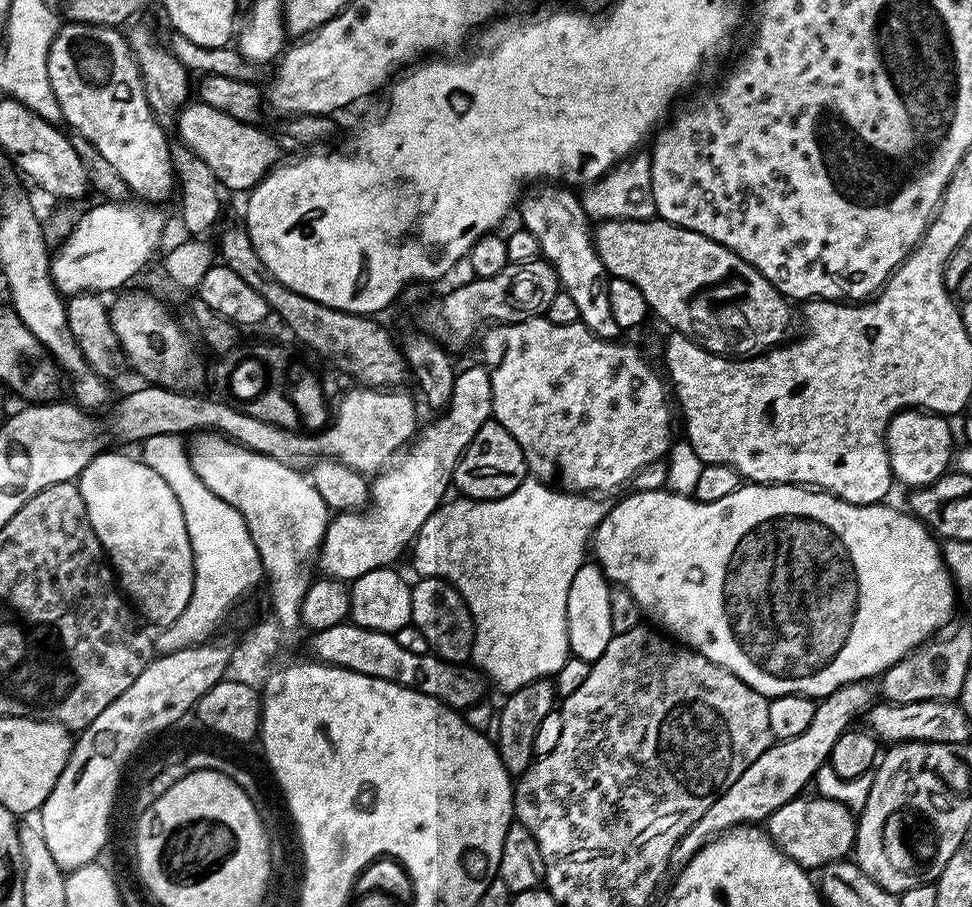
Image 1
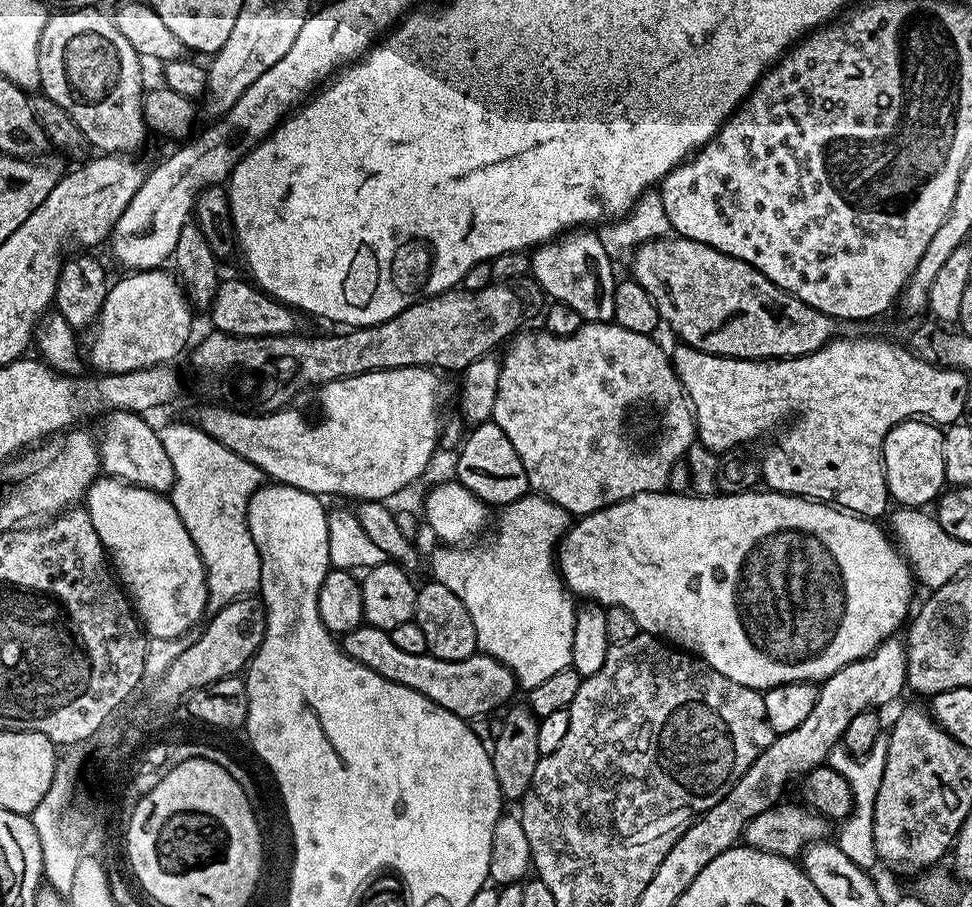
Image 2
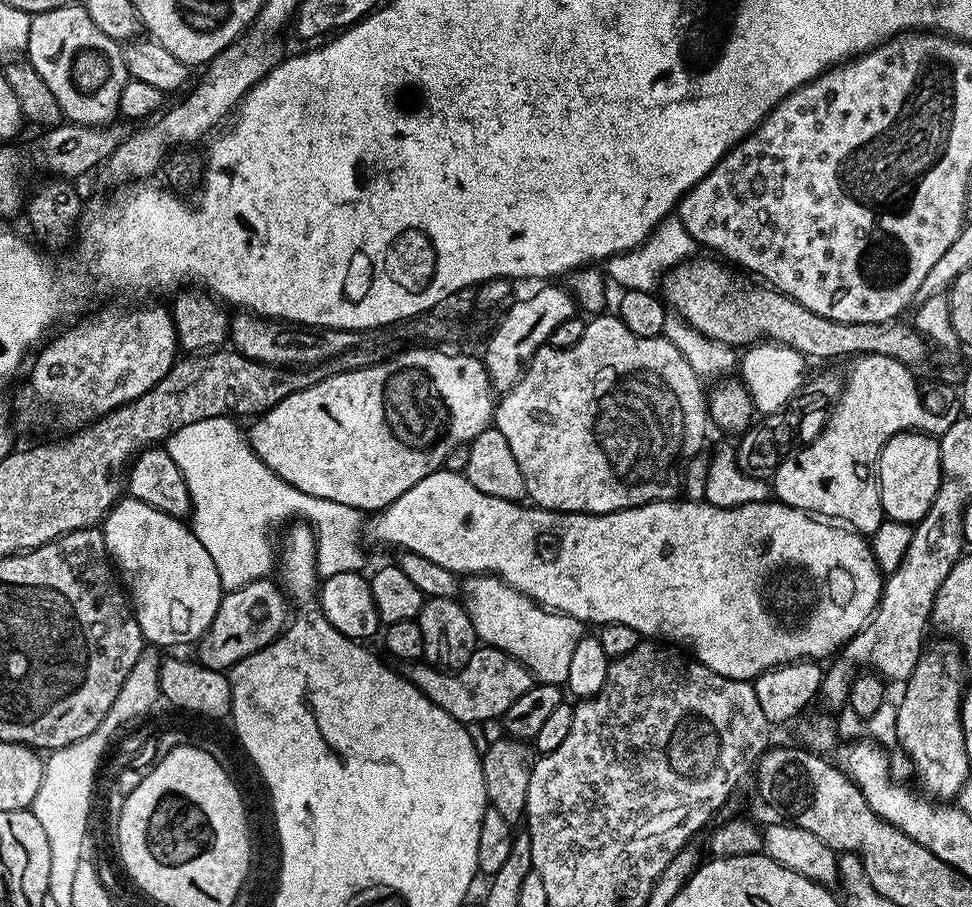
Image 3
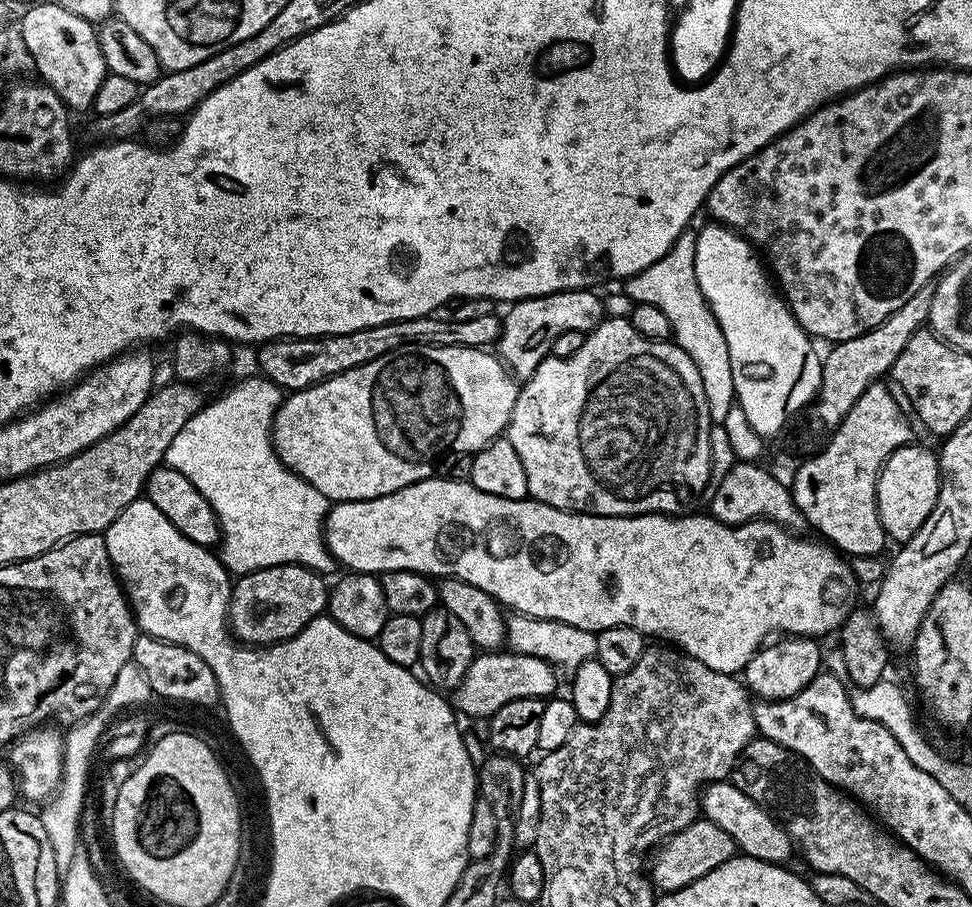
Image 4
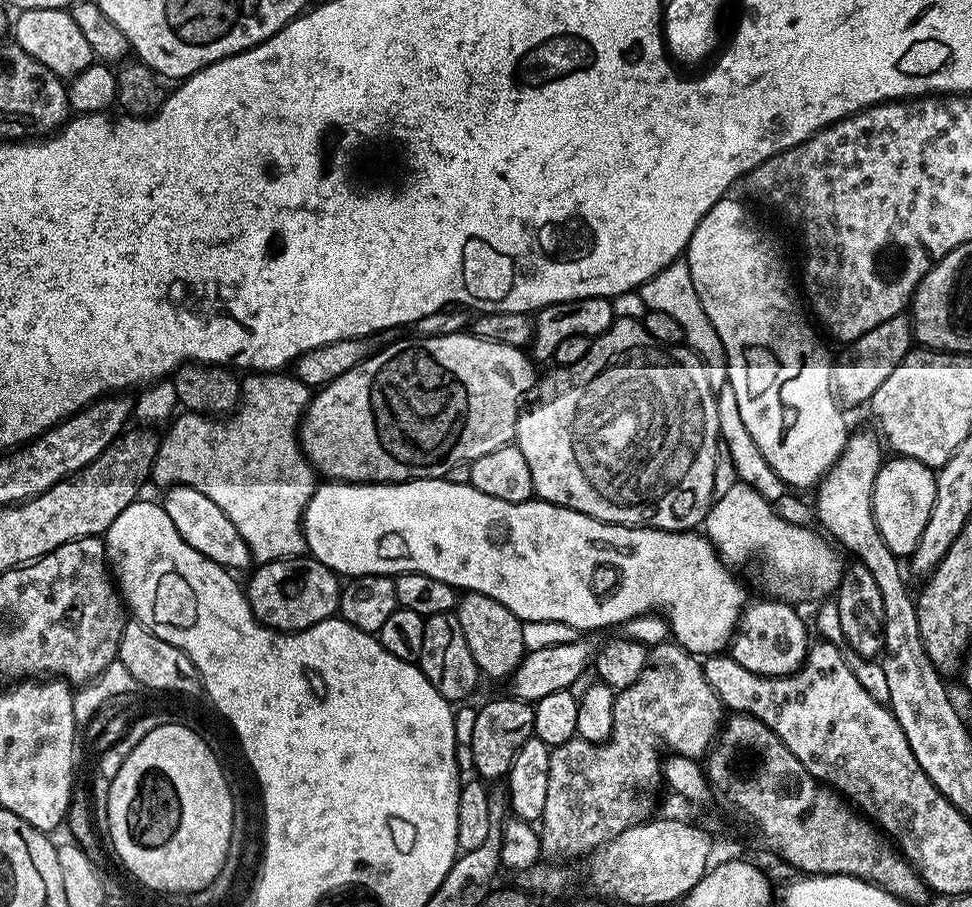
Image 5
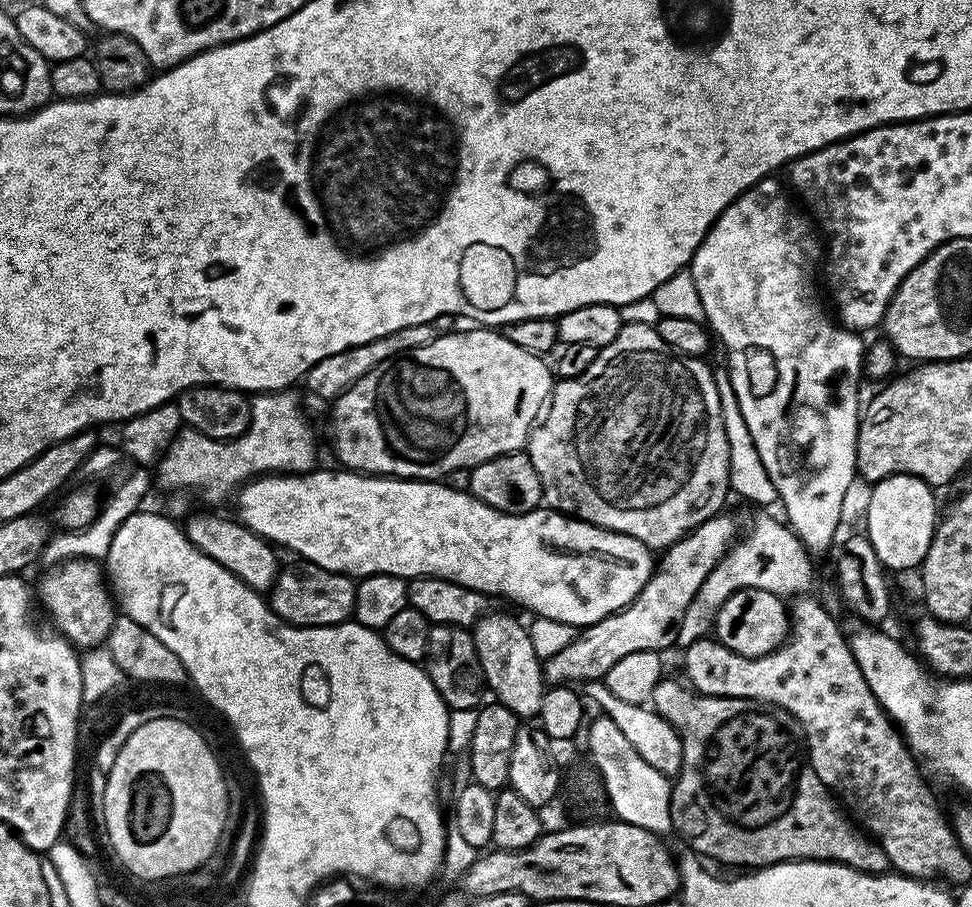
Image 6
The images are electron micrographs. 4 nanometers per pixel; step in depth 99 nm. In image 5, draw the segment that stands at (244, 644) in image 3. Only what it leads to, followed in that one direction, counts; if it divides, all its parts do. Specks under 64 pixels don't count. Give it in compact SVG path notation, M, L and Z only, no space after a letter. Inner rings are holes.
M311 554L271 560L260 564L252 574L246 583L250 610L265 626L281 634L301 632L303 628L333 619L340 611L341 577Z

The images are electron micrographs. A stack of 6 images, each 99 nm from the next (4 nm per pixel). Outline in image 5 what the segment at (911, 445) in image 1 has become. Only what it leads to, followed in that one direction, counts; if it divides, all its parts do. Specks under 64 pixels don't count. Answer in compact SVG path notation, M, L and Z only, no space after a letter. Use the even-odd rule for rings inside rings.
M908 456L888 459L881 463L872 491L876 529L880 531L882 542L890 546L896 557L908 558L918 546L918 538L922 538L922 530L926 530L930 510L934 506L936 472Z

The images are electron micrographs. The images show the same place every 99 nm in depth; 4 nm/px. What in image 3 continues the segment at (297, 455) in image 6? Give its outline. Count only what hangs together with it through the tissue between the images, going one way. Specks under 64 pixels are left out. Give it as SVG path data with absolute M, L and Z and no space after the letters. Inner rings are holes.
M231 415L202 418L202 422L190 422L182 426L166 441L170 458L174 458L174 466L182 470L182 478L186 478L186 486L190 490L191 530L198 542L206 546L206 554L210 554L210 562L214 562L218 570L221 589L241 588L255 580L271 577L278 556L274 548L272 552L272 540L268 535L276 531L279 533L293 522L307 522L316 535L316 570L321 577L360 572L362 514L359 510L354 506L342 506L342 502L330 502L330 498L314 498L310 494L302 494L302 490L278 478L278 474L274 474L274 470L270 470L270 466L266 466L258 454L254 454L248 445L245 429L240 429L235 423L239 424Z

